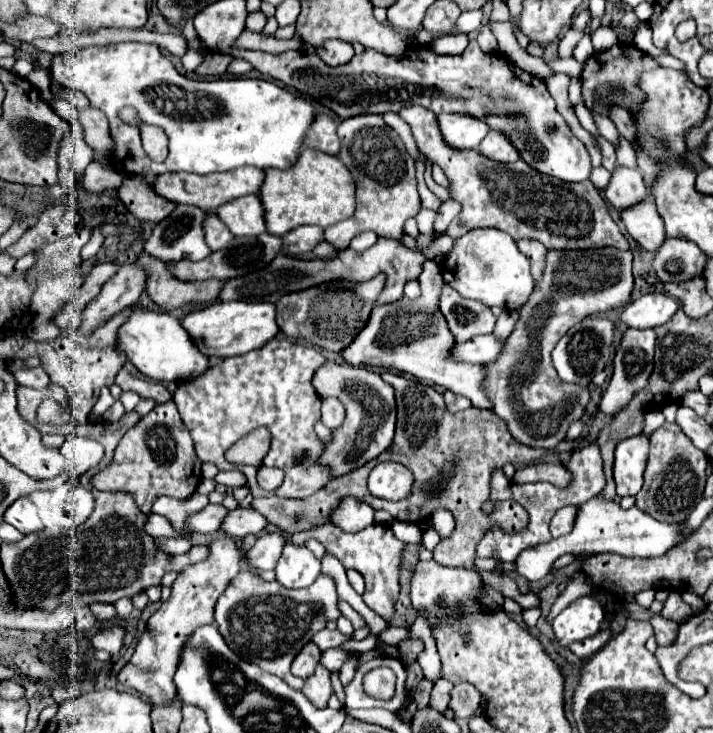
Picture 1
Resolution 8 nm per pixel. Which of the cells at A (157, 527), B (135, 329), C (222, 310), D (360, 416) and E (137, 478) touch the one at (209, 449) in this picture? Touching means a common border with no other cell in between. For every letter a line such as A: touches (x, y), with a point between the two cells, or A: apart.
A: apart
B: touches (194, 377)
C: touches (251, 350)
D: touches (322, 463)
E: touches (187, 429)

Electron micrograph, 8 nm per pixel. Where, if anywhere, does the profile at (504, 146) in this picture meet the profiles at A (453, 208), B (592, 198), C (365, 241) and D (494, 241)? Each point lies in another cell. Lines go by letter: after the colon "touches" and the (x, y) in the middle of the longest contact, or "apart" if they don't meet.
A: apart
B: touches (495, 161)
C: apart
D: apart

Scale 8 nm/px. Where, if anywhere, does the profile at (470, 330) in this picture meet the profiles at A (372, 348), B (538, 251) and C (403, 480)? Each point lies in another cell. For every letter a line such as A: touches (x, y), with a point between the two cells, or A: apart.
A: touches (443, 314)
B: apart
C: apart

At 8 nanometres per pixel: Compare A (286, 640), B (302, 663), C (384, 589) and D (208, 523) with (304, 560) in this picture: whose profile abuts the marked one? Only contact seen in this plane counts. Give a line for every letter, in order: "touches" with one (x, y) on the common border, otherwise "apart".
A: touches (296, 588)
B: apart
C: touches (295, 542)
D: apart

